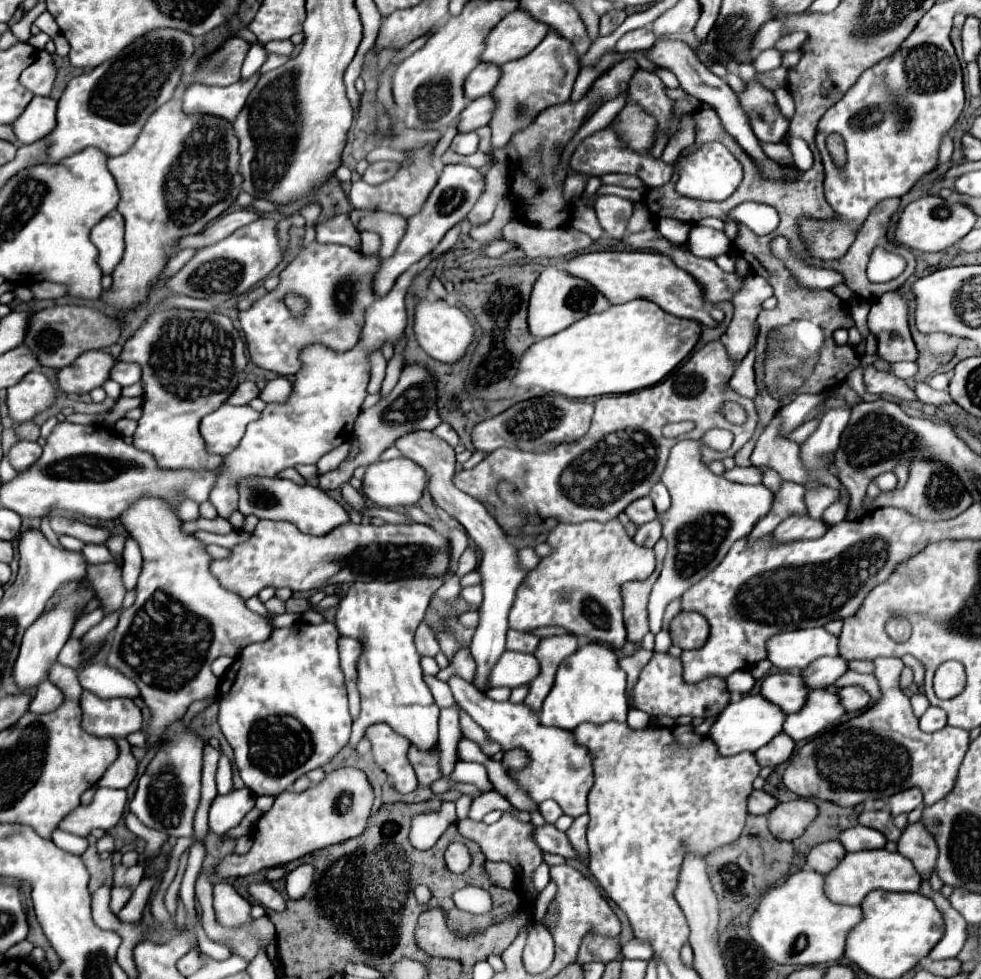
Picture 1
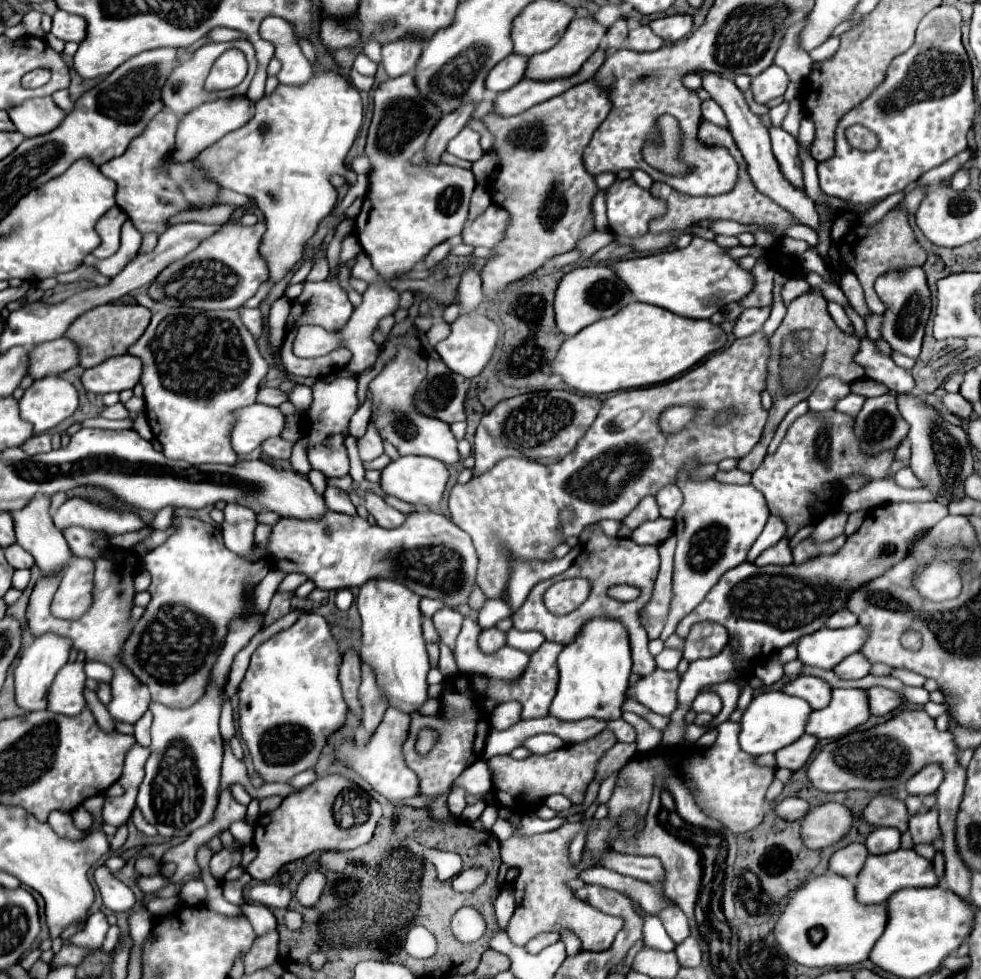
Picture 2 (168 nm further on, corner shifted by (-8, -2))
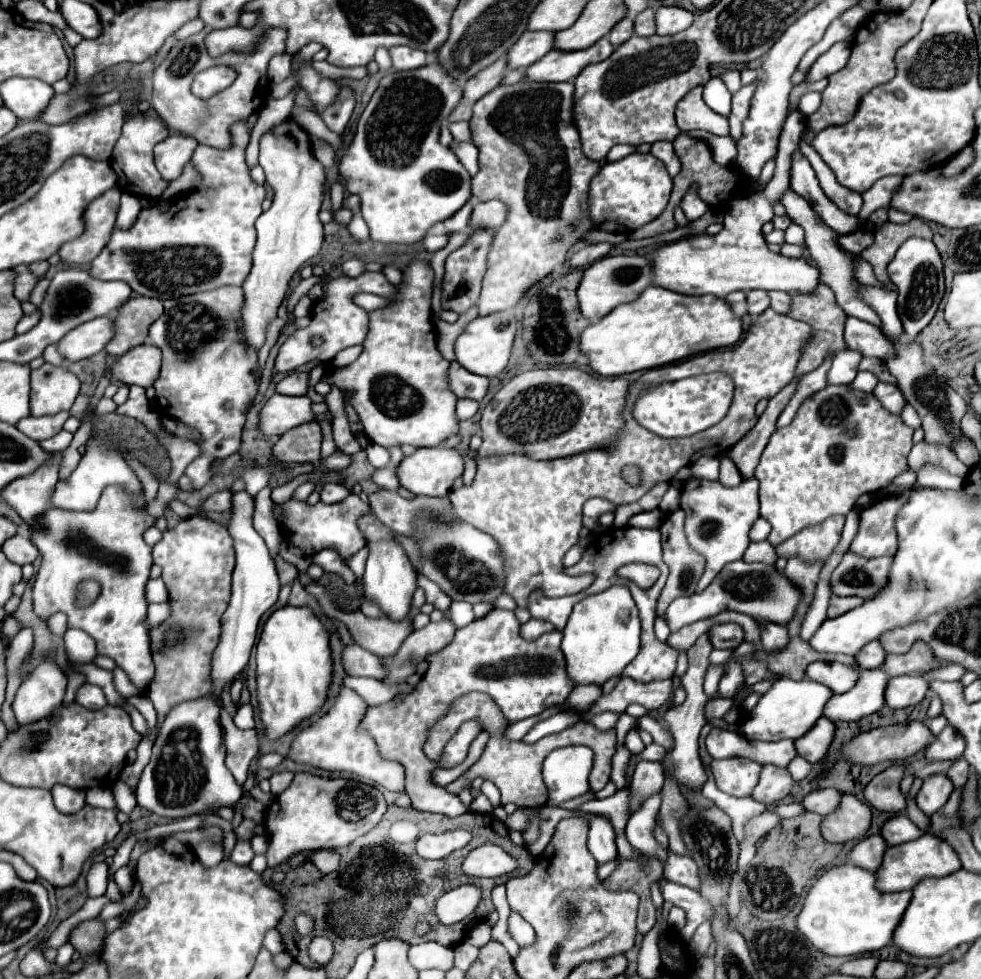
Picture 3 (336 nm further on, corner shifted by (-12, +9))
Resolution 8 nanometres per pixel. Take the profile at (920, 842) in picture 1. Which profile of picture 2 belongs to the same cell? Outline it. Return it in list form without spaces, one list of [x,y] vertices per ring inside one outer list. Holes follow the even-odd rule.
[[[936,807],[930,811],[920,811],[910,817],[910,835],[914,845],[932,845],[936,839],[942,839],[942,829],[938,825]]]

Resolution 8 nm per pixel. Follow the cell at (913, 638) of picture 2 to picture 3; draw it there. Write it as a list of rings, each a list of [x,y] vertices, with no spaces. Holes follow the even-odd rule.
[[[918,642],[910,648],[908,654],[888,654],[884,670],[888,676],[904,676],[904,674],[924,674],[940,666],[944,666],[944,662],[936,662],[932,648],[924,642]]]

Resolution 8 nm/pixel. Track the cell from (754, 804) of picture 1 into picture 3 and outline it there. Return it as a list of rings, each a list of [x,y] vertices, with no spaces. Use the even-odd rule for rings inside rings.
[[[826,788],[826,790],[816,790],[816,792],[810,792],[802,804],[806,806],[808,812],[816,812],[820,816],[828,816],[830,812],[834,812],[842,800],[842,792],[840,790],[834,790],[834,788]]]

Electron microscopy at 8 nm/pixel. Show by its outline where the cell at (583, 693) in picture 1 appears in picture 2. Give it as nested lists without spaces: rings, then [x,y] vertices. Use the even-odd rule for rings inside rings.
[[[592,619],[586,623],[582,633],[562,649],[558,669],[560,683],[550,705],[552,717],[560,721],[580,721],[586,717],[608,721],[622,717],[622,703],[626,701],[628,677],[632,669],[630,643],[622,623],[614,619]]]

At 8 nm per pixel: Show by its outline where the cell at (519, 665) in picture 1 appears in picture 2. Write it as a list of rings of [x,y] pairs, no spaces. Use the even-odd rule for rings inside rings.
[[[466,617],[462,631],[456,639],[456,651],[454,651],[458,669],[468,675],[480,673],[480,675],[488,675],[490,679],[516,683],[518,677],[522,677],[522,673],[526,671],[526,665],[530,663],[530,655],[508,645],[504,645],[492,655],[486,655],[478,651],[480,633],[482,633],[480,625]]]

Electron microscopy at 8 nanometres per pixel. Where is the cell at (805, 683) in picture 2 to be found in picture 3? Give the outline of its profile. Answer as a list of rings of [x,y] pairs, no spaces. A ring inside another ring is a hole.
[[[812,662],[806,668],[806,676],[820,684],[826,684],[834,690],[834,694],[844,694],[856,686],[860,678],[858,664],[842,664],[842,662]]]

